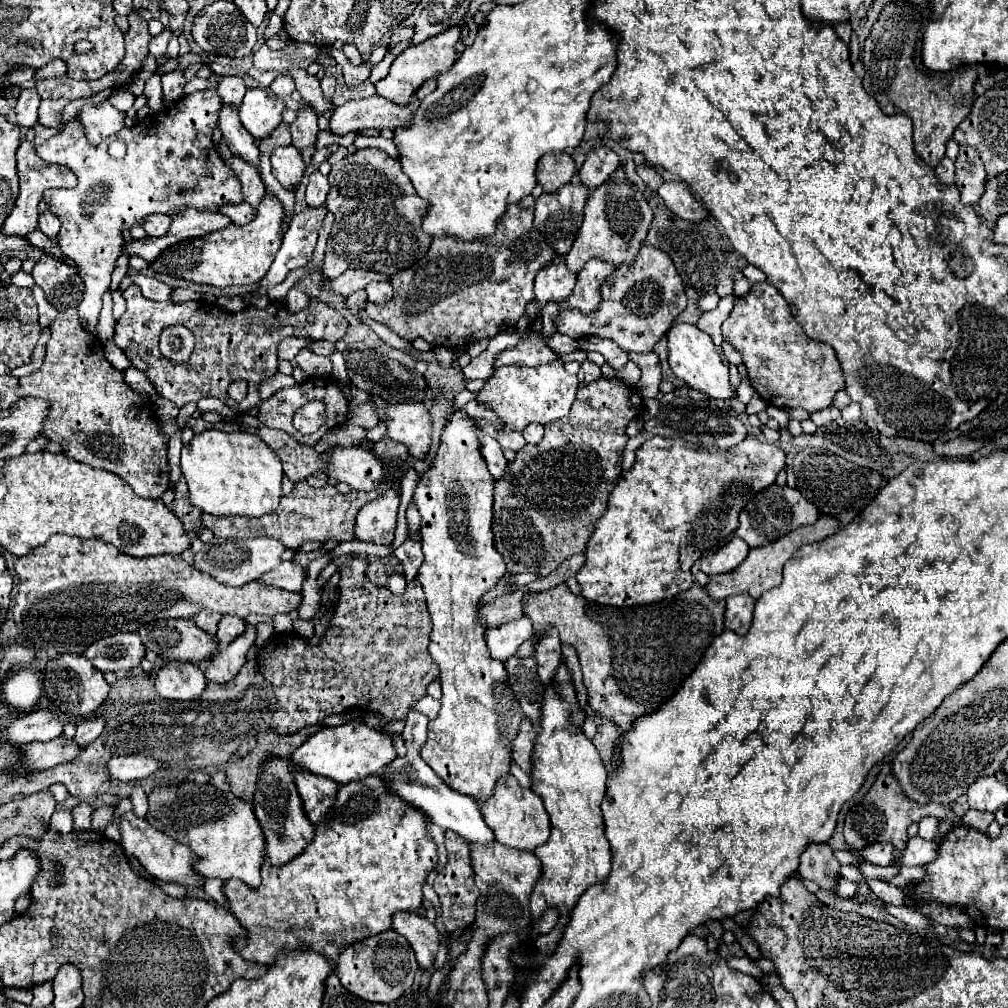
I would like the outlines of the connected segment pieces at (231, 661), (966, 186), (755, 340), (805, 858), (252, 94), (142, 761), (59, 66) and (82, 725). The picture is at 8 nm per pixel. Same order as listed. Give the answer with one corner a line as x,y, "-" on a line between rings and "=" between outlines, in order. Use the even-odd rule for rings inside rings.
247,624
245,632
237,640
227,644
223,650
215,652
215,656
203,666
205,678
207,680
231,680
245,664
247,660
245,654
253,646
255,636
257,636
257,628
=
969,146
959,148
955,160
955,184
961,192
961,202
967,206
977,206
985,192
985,170
979,158
979,152
=
769,282
753,284
747,296
737,298
733,312
723,322
723,338
741,352
751,386
771,406
817,412
831,406
835,392
845,386
835,350
807,338
791,314
789,302
=
827,842
809,844
799,860
799,874
803,878
817,882
821,888
833,890
839,878
839,862
=
249,88
239,108
239,118
252,136
269,136
281,122
283,100
271,98
261,88
=
115,756
109,760
107,770
113,780
131,782
157,772
157,760
149,760
147,756
=
51,60
47,66
43,66
41,70
37,70
35,80
39,80
39,78
47,78
47,76
59,76
59,74
65,74
65,72
67,72
65,62
55,62
55,60
=
91,718
91,720
79,722
77,724
77,734
75,734
77,746
85,748
87,744
91,744
103,732
103,726
105,726
105,720
103,718

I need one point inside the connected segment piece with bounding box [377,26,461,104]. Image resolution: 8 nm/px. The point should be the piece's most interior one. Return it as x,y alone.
413,66

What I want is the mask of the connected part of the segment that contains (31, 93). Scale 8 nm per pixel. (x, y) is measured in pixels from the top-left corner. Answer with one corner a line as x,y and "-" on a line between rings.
27,88
21,90
15,112
17,112
17,124
25,126
25,128
33,128
33,124
37,122
37,108
39,108
41,96
35,88

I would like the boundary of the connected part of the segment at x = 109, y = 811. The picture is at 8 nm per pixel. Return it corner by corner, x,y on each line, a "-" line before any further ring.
101,806
101,808
97,808
95,810
95,814
93,814
93,830
95,832
103,832
105,830
105,826
109,824
113,820
113,808
111,806

